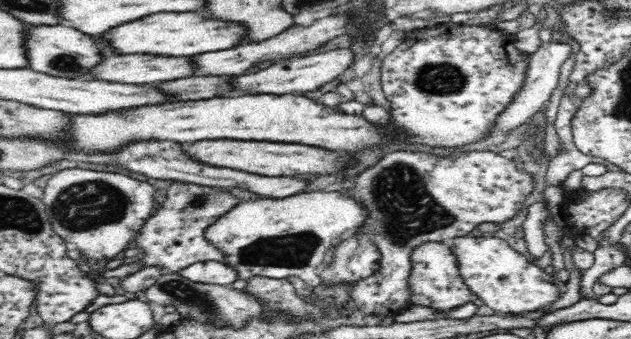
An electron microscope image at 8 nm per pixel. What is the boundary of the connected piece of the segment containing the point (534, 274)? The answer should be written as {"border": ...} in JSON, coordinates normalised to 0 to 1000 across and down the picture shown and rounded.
{"border":[[[739,693],[723,699],[710,723],[739,844],[783,923],[848,926],[865,912],[889,870],[887,850],[851,776],[818,743],[799,705]]]}

